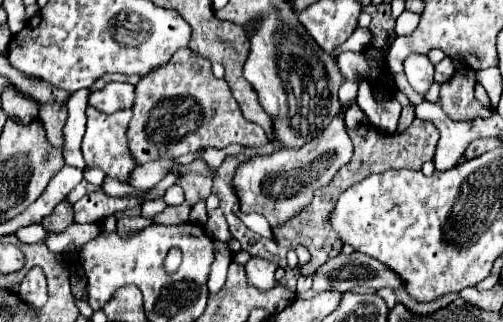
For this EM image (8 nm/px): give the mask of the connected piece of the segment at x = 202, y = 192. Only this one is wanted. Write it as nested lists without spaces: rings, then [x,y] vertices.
[[[180,174],[180,186],[184,188],[186,194],[186,202],[190,206],[198,204],[200,200],[206,200],[212,194],[212,178],[208,176],[198,176],[198,174]]]

